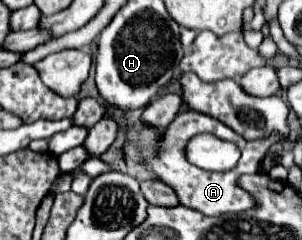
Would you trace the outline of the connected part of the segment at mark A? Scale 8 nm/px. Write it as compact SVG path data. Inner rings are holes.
M185 110L185 112L177 114L175 120L165 128L159 154L157 154L157 158L153 158L151 168L165 184L169 184L177 192L179 204L183 204L183 206L195 208L195 210L199 210L199 212L203 212L207 216L221 216L225 212L243 212L243 210L255 208L255 200L251 200L251 194L247 194L243 188L237 186L237 178L241 174L259 172L261 160L265 158L269 146L275 144L277 140L281 140L281 138L275 134L275 136L265 138L265 140L247 142L245 138L237 136L237 132L225 128L225 124L217 124L217 120L213 120L211 116L201 116L201 112ZM201 132L209 132L209 134L215 134L217 138L221 138L221 140L235 142L239 146L239 150L241 150L239 164L229 172L207 172L207 170L201 170L201 168L193 166L191 162L187 162L187 158L183 154L183 148L185 148L185 144L187 144L187 140L191 136L201 134Z

